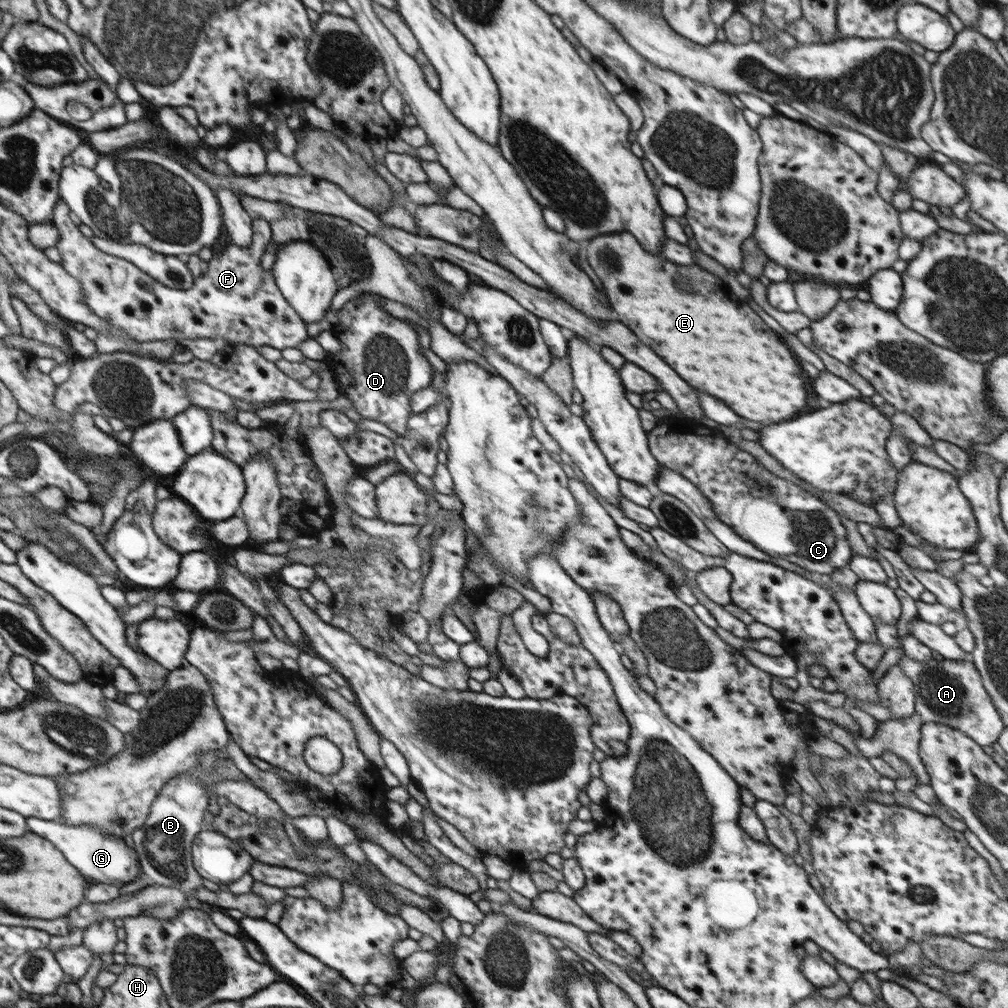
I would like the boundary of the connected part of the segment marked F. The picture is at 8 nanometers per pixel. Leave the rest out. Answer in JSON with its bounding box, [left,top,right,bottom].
[53,198,310,351]

